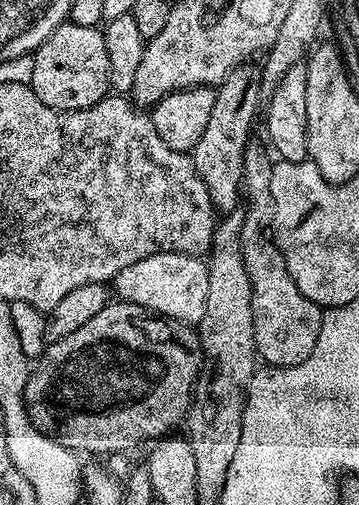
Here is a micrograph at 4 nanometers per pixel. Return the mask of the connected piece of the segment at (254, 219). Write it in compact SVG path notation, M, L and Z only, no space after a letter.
M250 146L244 151L242 192L246 197L246 207L242 226L242 260L246 262L246 274L250 274L254 338L259 359L273 368L289 368L310 358L314 342L318 342L318 334L322 330L324 312L319 304L310 302L310 298L306 298L298 286L294 286L294 278L290 278L290 270L286 270L286 262L276 245L274 194L270 194L270 174L274 160L265 152L256 146Z

